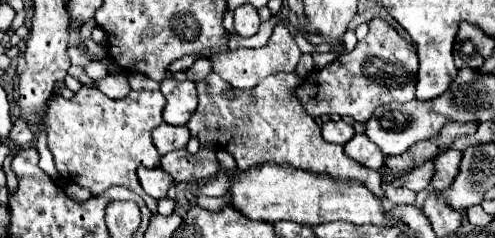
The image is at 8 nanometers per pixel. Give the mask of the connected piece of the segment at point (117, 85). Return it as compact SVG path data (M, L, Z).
M112 73L112 75L106 75L104 79L94 81L94 87L100 89L110 99L122 99L130 91L128 77L126 75L120 75L120 73Z

